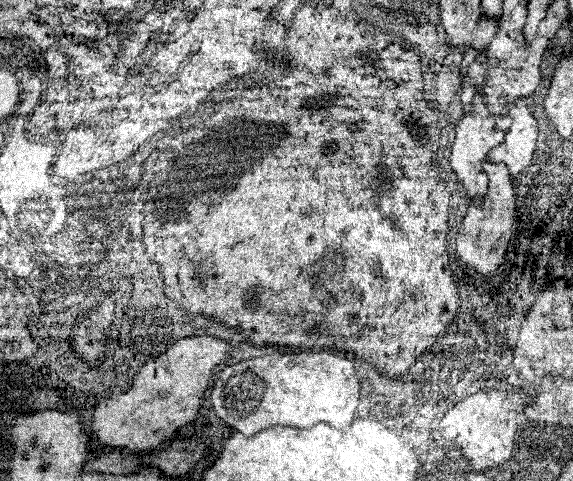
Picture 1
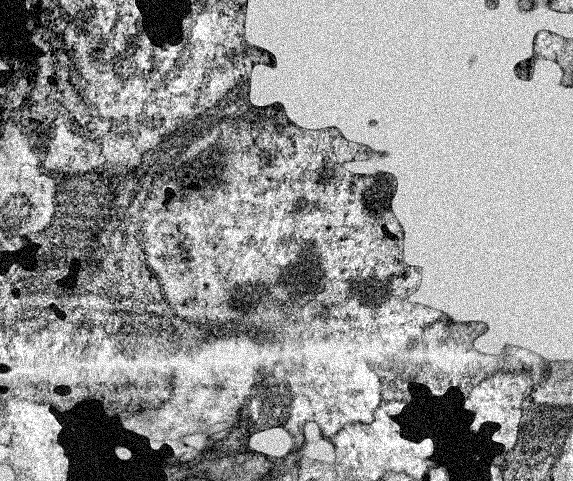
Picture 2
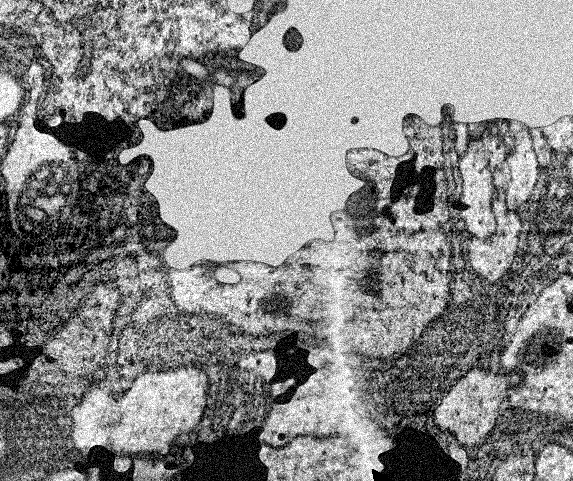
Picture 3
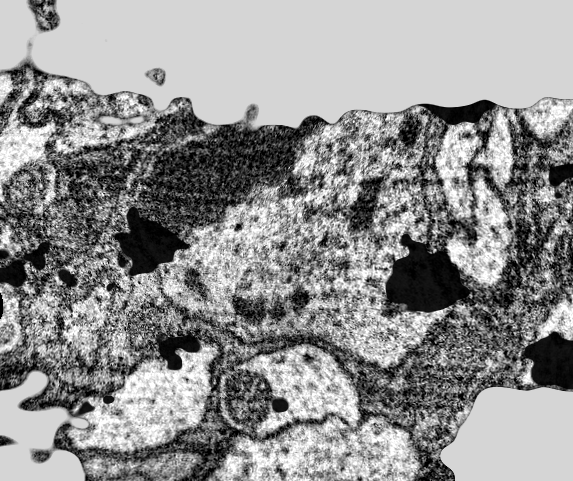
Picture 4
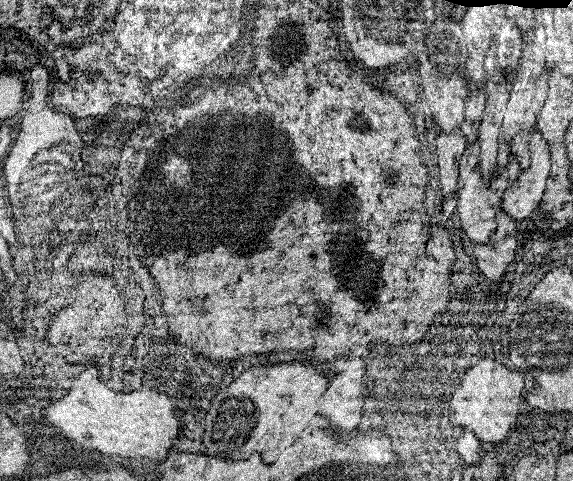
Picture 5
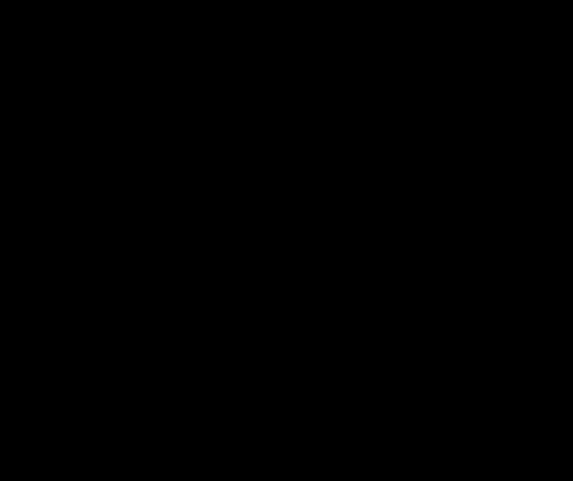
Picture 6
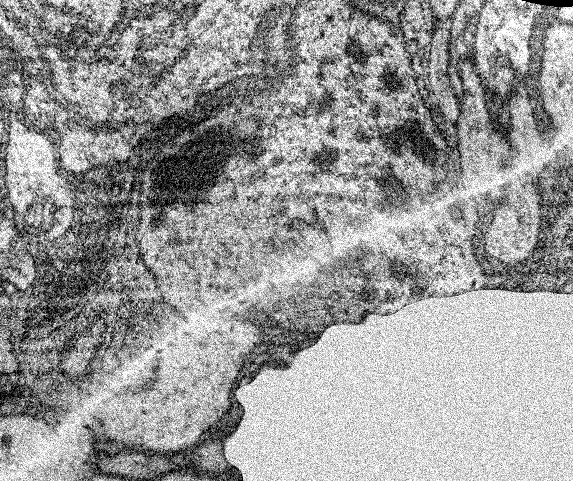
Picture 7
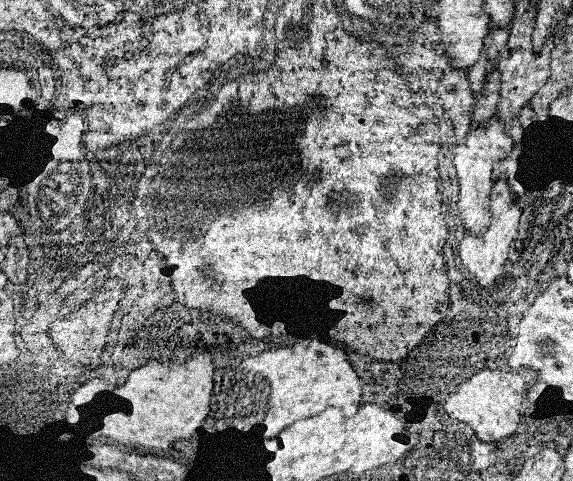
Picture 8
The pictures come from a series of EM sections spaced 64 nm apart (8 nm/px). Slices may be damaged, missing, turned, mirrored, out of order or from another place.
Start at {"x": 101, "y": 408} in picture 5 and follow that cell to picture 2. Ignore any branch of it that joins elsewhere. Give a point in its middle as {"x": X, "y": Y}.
{"x": 210, "y": 391}

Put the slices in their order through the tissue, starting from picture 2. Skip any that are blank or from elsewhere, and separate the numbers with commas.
2, 7, 1, 4, 8, 3, 5

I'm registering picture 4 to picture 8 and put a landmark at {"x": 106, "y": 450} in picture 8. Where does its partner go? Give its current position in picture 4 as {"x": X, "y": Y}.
{"x": 103, "y": 458}

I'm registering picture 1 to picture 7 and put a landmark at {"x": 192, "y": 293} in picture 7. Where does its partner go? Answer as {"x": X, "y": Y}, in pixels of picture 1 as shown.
{"x": 196, "y": 291}

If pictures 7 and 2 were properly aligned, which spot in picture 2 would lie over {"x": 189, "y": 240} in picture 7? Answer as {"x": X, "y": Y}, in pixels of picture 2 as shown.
{"x": 201, "y": 246}

